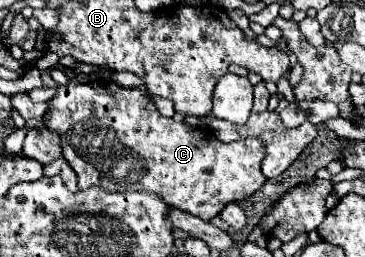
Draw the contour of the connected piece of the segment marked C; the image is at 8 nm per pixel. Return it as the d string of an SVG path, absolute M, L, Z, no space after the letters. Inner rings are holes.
M99 80L93 84L71 82L69 86L59 86L57 94L51 98L45 118L47 128L61 136L63 158L77 172L81 190L95 186L105 192L151 190L161 194L169 206L199 216L201 220L211 220L227 204L255 194L265 182L265 176L261 174L265 146L257 138L223 144L205 126L191 128L185 122L161 116L151 94L143 94L139 88L121 88L113 80Z

